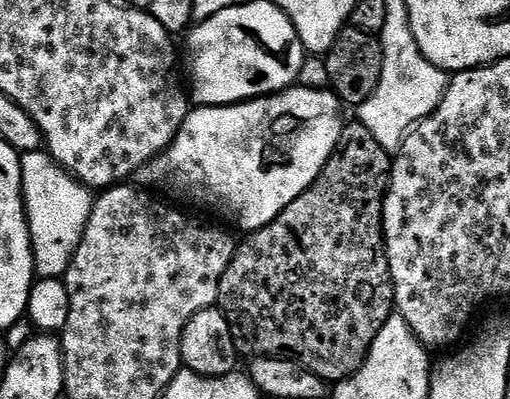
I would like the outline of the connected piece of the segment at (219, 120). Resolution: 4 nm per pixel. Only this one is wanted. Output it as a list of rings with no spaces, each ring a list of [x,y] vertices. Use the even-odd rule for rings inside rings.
[[[294,84],[289,89],[283,90],[280,93],[252,98],[249,101],[237,102],[233,105],[203,106],[190,109],[189,115],[185,117],[184,124],[179,128],[176,140],[161,157],[153,158],[143,169],[137,171],[135,175],[136,181],[142,187],[152,188],[154,191],[162,190],[162,192],[157,191],[162,195],[174,194],[177,198],[190,198],[191,201],[198,202],[201,206],[210,206],[211,209],[218,210],[226,218],[226,220],[224,219],[226,223],[237,222],[238,228],[245,230],[241,232],[258,230],[267,224],[271,224],[271,220],[275,220],[275,216],[279,216],[283,212],[283,208],[287,208],[287,204],[291,204],[291,200],[298,198],[317,179],[319,172],[327,164],[331,152],[335,152],[335,144],[339,144],[339,136],[341,135],[343,125],[341,110],[343,111],[343,103],[333,93],[332,89],[316,90],[315,88],[307,88],[300,84]]]

